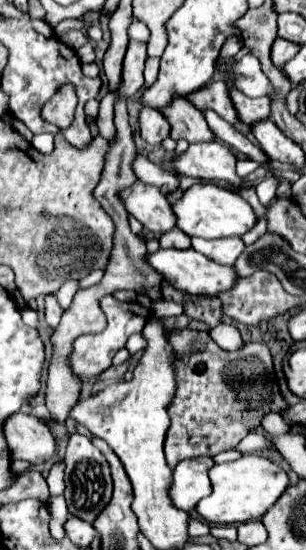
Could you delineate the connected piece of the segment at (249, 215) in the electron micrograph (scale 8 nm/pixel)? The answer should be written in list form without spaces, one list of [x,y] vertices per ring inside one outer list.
[[[194,184],[172,204],[176,214],[176,226],[188,236],[200,238],[224,238],[224,236],[242,236],[256,224],[256,216],[248,202],[228,188],[216,184]]]

